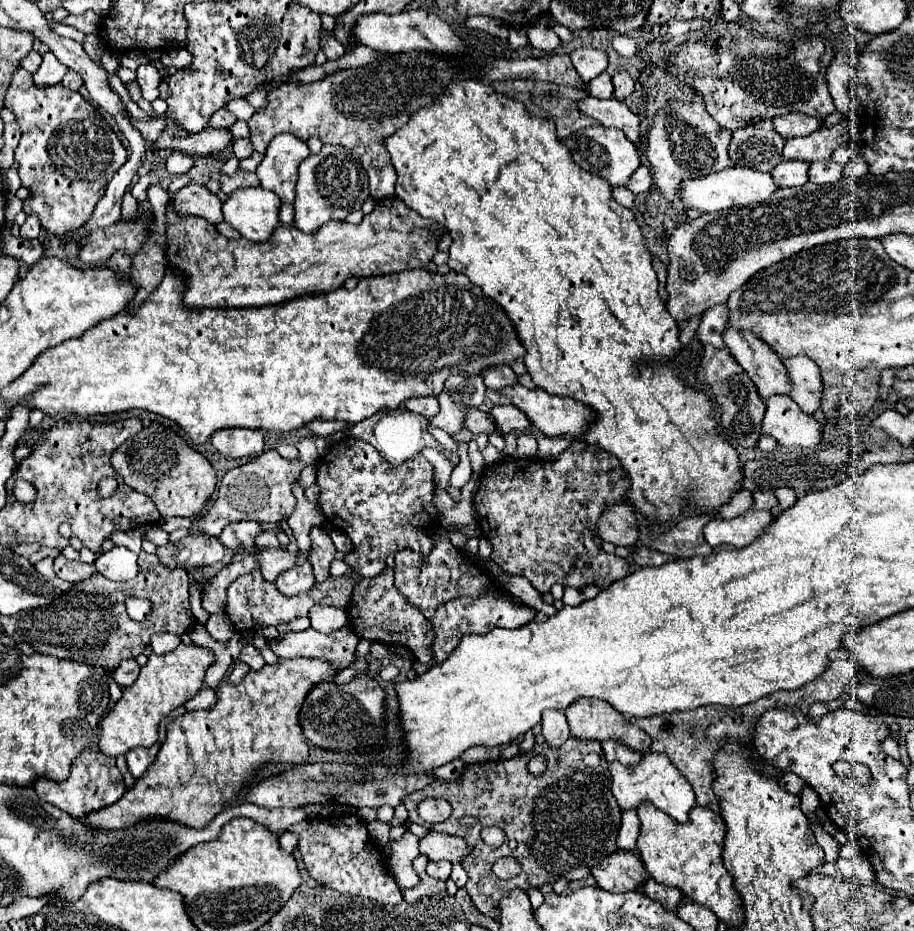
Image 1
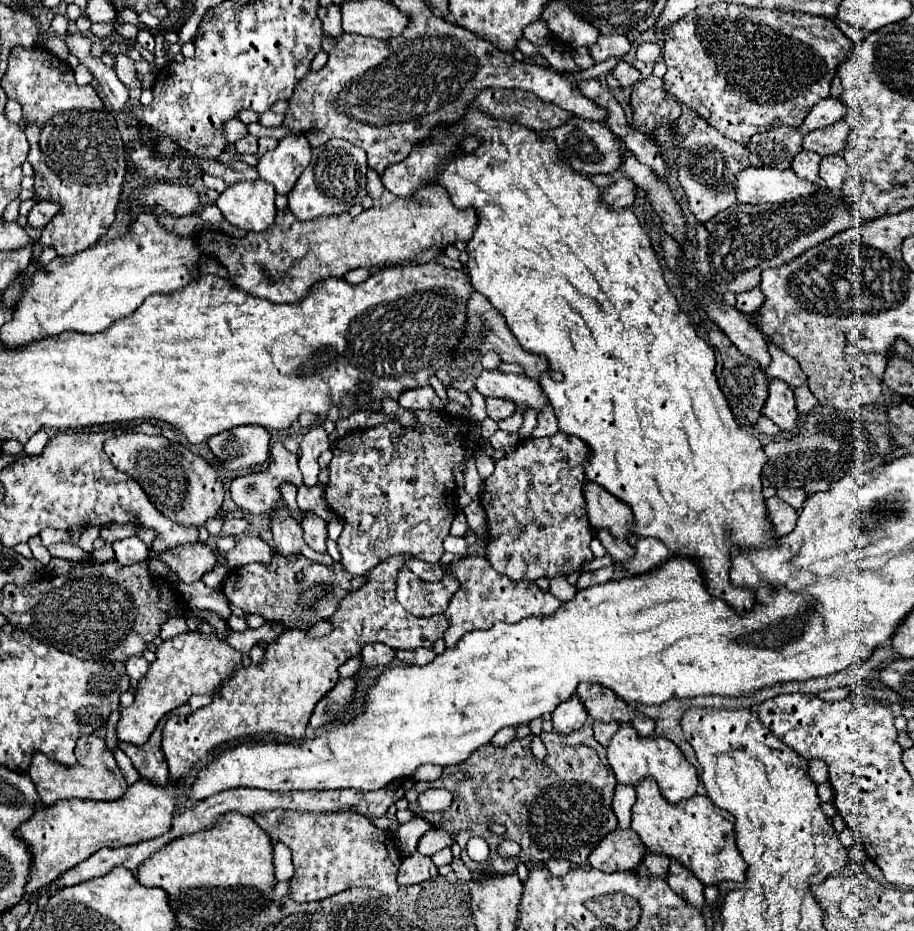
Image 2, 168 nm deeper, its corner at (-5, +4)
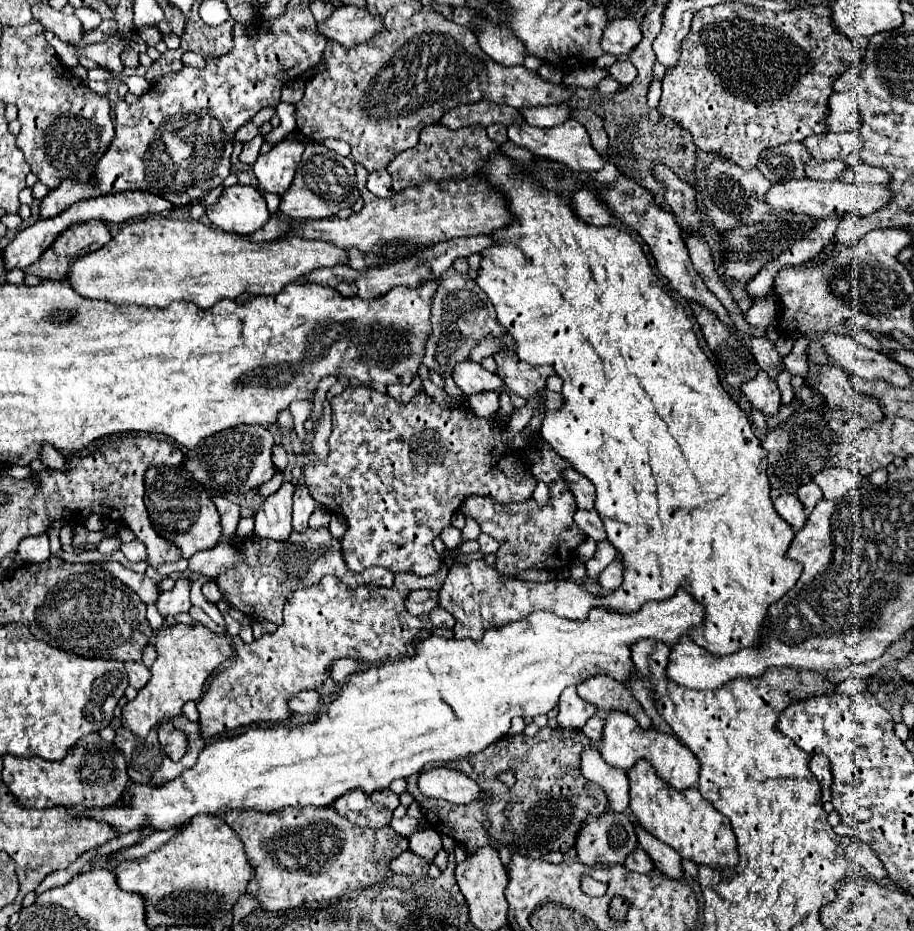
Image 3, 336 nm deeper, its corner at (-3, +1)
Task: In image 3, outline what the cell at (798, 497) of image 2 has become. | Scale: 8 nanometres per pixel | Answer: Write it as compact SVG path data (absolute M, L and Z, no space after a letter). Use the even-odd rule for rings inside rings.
M807 483L807 485L799 487L795 495L797 495L797 499L805 505L805 513L807 513L807 515L813 511L813 507L817 505L817 501L823 497L819 485L815 485L815 483Z

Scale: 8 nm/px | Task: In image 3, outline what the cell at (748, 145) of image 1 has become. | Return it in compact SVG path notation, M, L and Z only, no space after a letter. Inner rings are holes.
M787 143L777 145L763 151L759 157L757 169L769 181L787 181L787 179L803 179L803 167L811 159L807 149L801 143Z

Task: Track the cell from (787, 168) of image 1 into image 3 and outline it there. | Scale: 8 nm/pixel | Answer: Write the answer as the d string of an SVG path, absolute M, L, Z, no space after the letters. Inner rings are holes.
M811 159L805 165L805 177L807 179L815 179L815 181L835 181L839 177L839 173L843 171L843 163L841 161L815 161Z

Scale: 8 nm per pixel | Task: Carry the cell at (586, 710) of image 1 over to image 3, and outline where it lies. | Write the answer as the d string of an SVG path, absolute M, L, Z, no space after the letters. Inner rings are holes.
M597 675L597 677L591 677L587 681L583 681L579 687L577 687L577 693L579 697L583 697L585 701L593 703L597 707L597 711L601 713L609 713L609 711L625 711L629 713L631 717L635 717L635 721L643 727L643 729L649 729L651 727L651 719L645 715L645 711L641 709L641 705L633 699L629 701L631 697L631 691L627 689L627 685L623 683L615 683L611 677L605 677L605 675Z

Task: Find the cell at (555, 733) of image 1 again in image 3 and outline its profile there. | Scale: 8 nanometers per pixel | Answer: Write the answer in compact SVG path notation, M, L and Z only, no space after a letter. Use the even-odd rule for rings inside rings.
M567 687L559 697L559 715L557 723L563 729L583 729L589 717L593 717L597 709L589 705L585 699L581 699L575 691L575 687Z

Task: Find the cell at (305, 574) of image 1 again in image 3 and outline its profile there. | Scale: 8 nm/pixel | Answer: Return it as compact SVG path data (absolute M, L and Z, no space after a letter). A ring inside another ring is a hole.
M283 483L279 491L269 495L255 515L253 533L263 539L287 541L291 535L291 511L293 511L293 483Z

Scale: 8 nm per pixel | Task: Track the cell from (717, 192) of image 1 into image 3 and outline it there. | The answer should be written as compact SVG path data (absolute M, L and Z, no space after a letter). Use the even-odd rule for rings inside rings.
M791 179L791 181L781 181L773 183L767 191L765 203L771 205L773 209L785 209L793 213L807 213L815 219L825 219L829 215L847 215L847 213L857 213L857 215L869 215L875 209L879 209L883 203L891 199L891 191L885 185L857 185L857 183L843 183L843 181L811 181L811 179Z

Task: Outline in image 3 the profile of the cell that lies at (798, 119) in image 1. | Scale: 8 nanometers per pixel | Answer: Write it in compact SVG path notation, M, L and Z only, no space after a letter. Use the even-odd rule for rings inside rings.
M833 93L829 97L829 113L825 119L827 131L845 133L859 129L859 109L849 93Z

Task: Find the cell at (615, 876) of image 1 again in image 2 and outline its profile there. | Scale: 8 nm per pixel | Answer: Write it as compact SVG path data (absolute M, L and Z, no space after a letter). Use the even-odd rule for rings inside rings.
M617 828L595 846L595 850L589 854L589 864L603 872L635 870L641 864L645 852L645 844L631 828Z

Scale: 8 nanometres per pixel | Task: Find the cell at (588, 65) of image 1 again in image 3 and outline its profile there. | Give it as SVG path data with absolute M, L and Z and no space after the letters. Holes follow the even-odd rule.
M633 19L611 21L603 33L601 49L611 55L629 53L641 41L641 29Z

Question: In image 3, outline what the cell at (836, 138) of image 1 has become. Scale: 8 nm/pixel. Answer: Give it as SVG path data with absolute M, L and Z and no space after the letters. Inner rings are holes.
M819 133L803 139L803 145L817 161L843 159L849 153L859 151L863 145L855 133Z

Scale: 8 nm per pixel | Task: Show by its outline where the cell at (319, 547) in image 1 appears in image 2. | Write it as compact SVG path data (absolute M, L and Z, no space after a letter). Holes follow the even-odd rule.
M307 514L301 522L303 526L303 540L309 548L317 550L317 552L325 552L325 542L327 542L327 522L321 520L315 514Z

